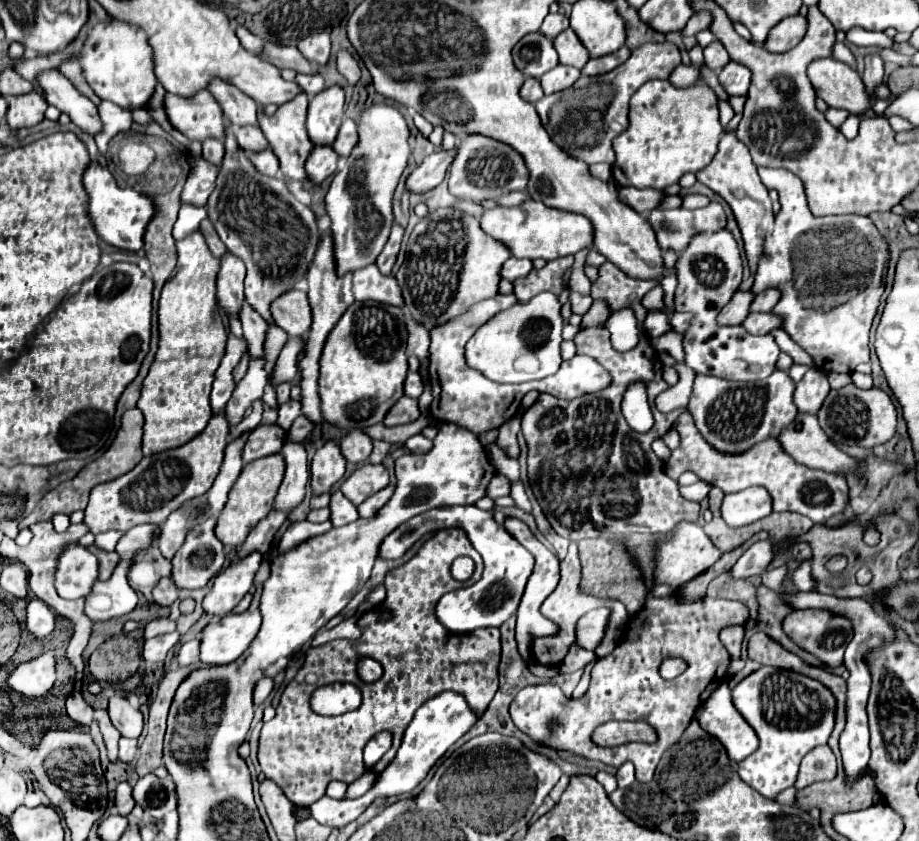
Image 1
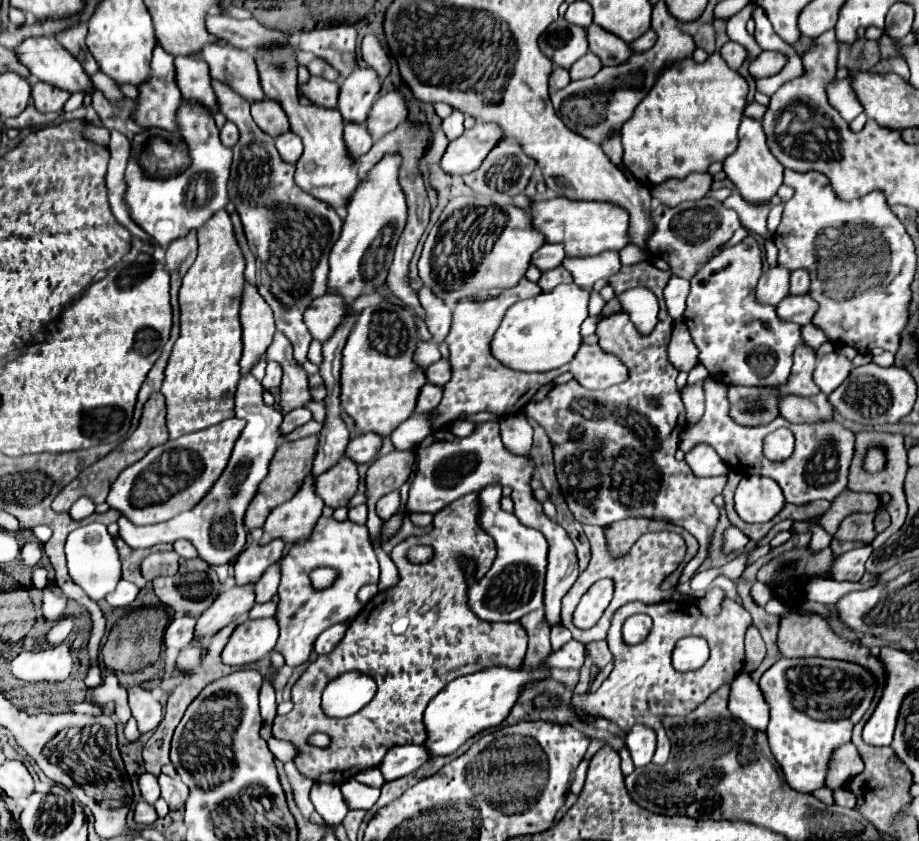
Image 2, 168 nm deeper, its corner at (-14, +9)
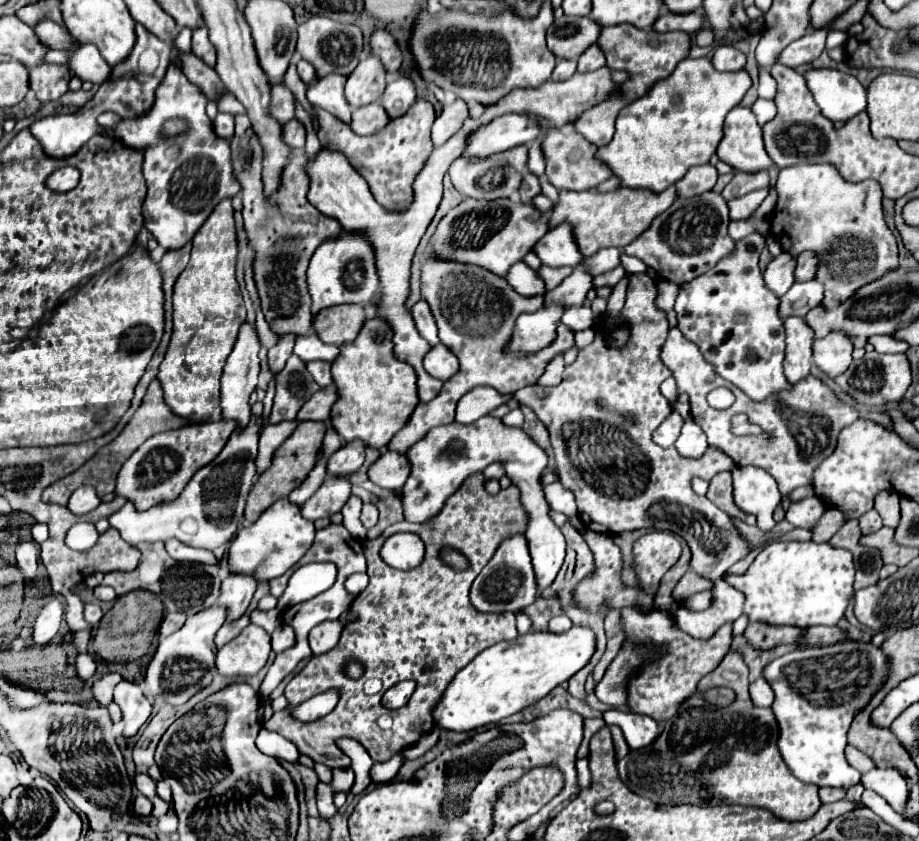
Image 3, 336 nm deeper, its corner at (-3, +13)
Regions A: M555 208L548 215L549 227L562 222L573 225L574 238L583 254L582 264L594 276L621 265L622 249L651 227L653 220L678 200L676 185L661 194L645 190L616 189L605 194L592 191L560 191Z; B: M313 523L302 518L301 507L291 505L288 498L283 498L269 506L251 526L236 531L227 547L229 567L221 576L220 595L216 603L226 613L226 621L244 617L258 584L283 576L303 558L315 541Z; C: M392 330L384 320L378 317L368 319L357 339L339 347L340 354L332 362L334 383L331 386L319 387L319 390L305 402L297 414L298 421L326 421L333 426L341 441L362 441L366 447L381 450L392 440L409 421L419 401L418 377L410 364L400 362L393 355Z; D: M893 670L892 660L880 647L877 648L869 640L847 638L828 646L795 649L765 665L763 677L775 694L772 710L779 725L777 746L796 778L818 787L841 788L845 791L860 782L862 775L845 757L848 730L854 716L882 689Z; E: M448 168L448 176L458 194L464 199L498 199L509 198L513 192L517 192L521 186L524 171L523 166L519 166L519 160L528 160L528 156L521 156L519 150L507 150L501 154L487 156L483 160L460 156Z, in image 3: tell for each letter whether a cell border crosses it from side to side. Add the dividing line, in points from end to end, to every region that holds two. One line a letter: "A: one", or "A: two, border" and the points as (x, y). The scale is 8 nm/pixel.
A: two, border (621, 249), (614, 246), (601, 248), (591, 256), (584, 258)
B: two, border (227, 572), (251, 576), (257, 584)
C: two, border (334, 382), (339, 396), (331, 406), (329, 421)
D: one
E: one

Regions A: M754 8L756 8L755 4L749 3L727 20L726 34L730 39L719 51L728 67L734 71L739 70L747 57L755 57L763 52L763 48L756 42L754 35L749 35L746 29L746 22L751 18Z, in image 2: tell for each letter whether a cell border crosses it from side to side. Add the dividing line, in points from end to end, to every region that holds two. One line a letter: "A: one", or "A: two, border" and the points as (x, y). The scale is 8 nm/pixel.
A: two, border (729, 40), (740, 43), (749, 56)

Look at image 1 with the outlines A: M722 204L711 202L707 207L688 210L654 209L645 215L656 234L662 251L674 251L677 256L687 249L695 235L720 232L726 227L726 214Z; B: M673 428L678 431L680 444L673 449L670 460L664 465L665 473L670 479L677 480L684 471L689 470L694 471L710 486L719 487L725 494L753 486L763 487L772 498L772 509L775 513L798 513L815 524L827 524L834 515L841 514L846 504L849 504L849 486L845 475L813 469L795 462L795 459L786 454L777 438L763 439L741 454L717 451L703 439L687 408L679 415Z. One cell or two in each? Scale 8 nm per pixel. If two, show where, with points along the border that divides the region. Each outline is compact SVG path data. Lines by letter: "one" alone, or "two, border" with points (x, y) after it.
A: one
B: one

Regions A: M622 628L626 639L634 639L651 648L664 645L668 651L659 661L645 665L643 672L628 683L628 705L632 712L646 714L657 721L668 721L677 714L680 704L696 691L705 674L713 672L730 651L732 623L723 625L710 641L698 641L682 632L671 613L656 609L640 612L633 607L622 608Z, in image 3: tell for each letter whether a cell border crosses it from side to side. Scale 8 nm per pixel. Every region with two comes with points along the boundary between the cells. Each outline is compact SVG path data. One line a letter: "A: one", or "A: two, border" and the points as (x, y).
A: one

